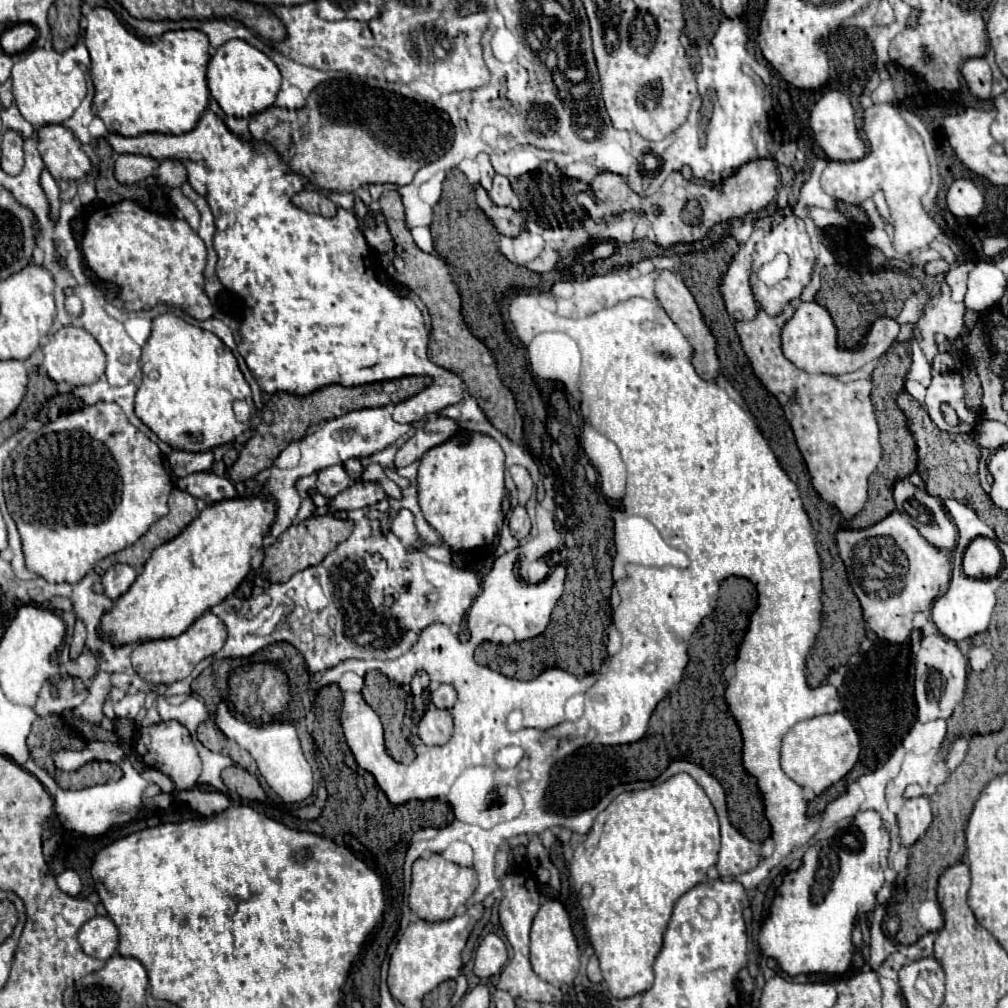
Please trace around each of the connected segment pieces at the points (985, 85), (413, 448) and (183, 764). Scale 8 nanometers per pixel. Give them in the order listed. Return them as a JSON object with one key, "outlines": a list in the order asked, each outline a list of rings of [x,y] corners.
{"outlines":[[[[967,59],[961,69],[971,93],[977,99],[989,99],[991,97],[991,69],[987,61],[981,59]]],[[[437,417],[435,423],[425,423],[421,429],[417,429],[417,433],[397,451],[397,467],[407,467],[413,461],[417,461],[427,449],[441,445],[443,441],[447,441],[455,431],[457,431],[457,423],[453,419],[445,419],[445,417]]],[[[161,721],[161,723],[149,725],[149,727],[141,727],[135,749],[143,757],[147,767],[153,767],[153,769],[165,773],[167,777],[171,777],[179,791],[193,789],[197,785],[197,777],[201,773],[201,761],[199,761],[197,749],[193,745],[193,739],[191,739],[187,727],[181,725],[179,721]]]]}

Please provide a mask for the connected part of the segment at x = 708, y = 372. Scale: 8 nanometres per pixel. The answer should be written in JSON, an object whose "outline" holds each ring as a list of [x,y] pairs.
{"outline":[[[659,271],[657,279],[655,279],[655,297],[659,299],[661,307],[665,309],[665,313],[671,317],[671,321],[681,329],[681,333],[687,337],[687,341],[691,343],[695,357],[691,359],[695,371],[703,377],[703,379],[715,379],[719,375],[719,359],[715,353],[715,339],[711,335],[711,331],[707,329],[707,325],[701,319],[701,311],[691,295],[691,291],[685,287],[685,283],[681,281],[679,275],[671,273],[671,271]]]}

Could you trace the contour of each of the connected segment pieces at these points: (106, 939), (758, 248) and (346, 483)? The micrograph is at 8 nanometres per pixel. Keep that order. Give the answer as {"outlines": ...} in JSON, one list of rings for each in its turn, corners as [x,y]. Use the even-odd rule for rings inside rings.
{"outlines":[[[[109,917],[89,919],[77,933],[83,951],[95,959],[109,959],[117,951],[117,927]]],[[[789,213],[769,235],[763,237],[763,241],[759,241],[759,245],[755,245],[753,251],[749,285],[751,291],[755,293],[759,307],[771,317],[781,315],[785,305],[789,305],[793,299],[799,299],[803,289],[811,283],[813,267],[815,267],[815,253],[811,249],[805,223],[803,219]]],[[[333,465],[327,469],[321,469],[319,479],[317,479],[317,491],[327,497],[333,499],[335,495],[339,495],[341,491],[345,491],[347,487],[351,487],[355,481],[347,475],[343,465]]]]}

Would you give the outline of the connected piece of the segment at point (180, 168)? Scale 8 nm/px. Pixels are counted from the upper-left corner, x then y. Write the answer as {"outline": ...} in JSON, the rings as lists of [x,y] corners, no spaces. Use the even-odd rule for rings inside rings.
{"outline":[[[165,159],[165,161],[161,161],[161,165],[157,167],[155,177],[157,177],[159,181],[163,181],[165,185],[169,185],[169,187],[181,187],[181,185],[185,183],[185,179],[187,179],[187,169],[185,169],[185,165],[183,165],[181,161],[177,161],[177,159]]]}

